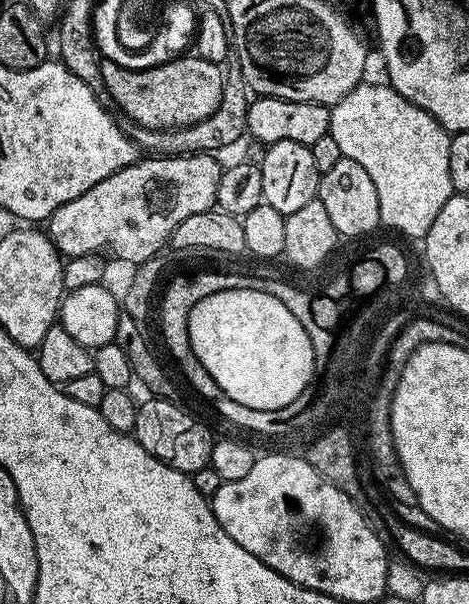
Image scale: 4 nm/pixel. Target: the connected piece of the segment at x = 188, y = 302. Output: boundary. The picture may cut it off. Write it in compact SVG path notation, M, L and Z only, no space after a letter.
M216 269L215 271L196 271L193 275L176 275L168 283L168 288L164 291L164 296L160 299L160 335L164 338L164 347L168 351L173 351L178 358L184 363L190 363L192 367L188 367L184 371L184 379L201 395L204 399L212 399L212 401L221 398L218 385L214 381L214 377L210 377L210 373L206 373L206 369L196 363L196 354L190 345L190 333L188 332L188 315L194 309L194 305L198 305L198 301L202 301L206 297L210 297L219 291L229 291L230 289L240 289L240 283L256 283L260 277L256 273L244 273L240 279L224 279L228 273L224 269Z

